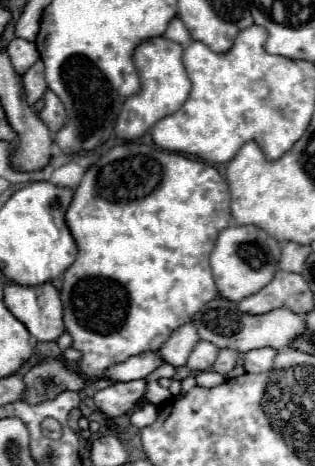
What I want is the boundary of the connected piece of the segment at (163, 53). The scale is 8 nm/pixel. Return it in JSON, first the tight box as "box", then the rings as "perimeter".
{"box":[115,38,189,140],"perimeter":[[[151,38],[135,48],[135,66],[141,78],[141,92],[133,94],[125,100],[123,110],[117,118],[115,124],[115,134],[121,140],[139,140],[155,122],[161,118],[177,112],[183,104],[185,98],[189,96],[189,78],[185,74],[185,66],[181,62],[183,56],[183,46],[167,40],[167,38]]]}

